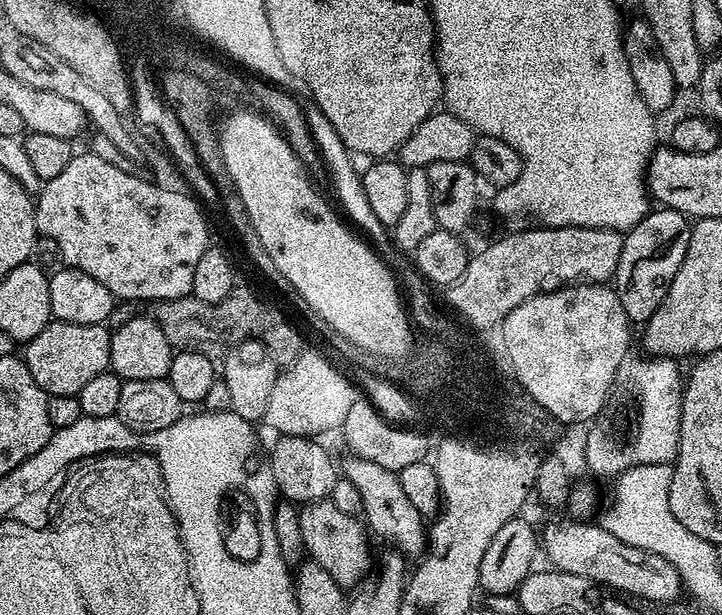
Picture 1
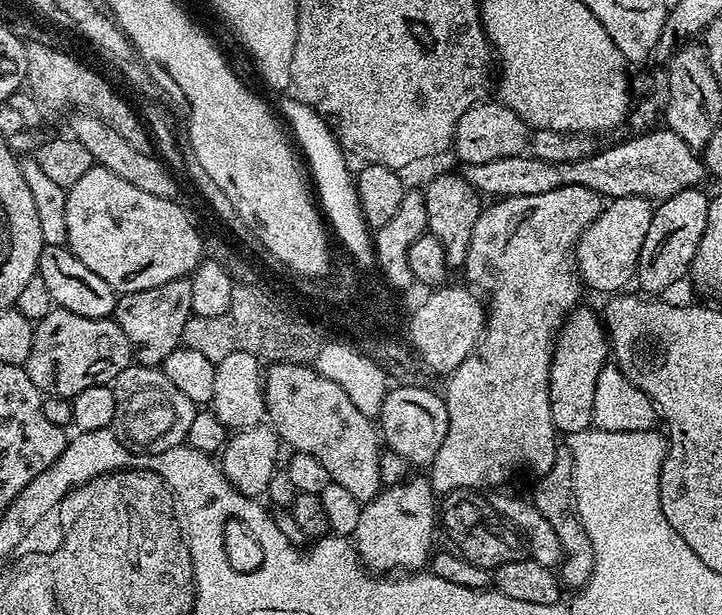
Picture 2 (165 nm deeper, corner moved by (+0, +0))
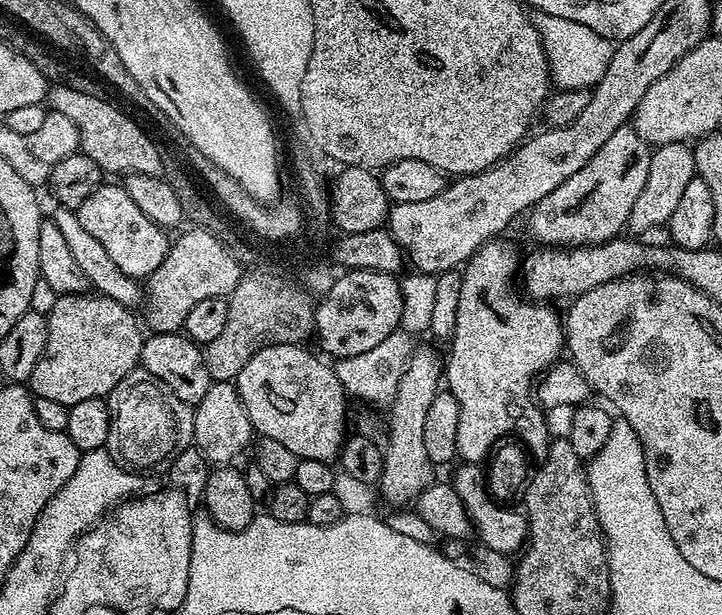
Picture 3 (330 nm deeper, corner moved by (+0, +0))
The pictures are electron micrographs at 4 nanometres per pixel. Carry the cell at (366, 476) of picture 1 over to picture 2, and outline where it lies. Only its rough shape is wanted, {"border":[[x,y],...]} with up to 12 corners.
{"border":[[276,362],[267,423],[367,502],[382,440],[338,382]]}

